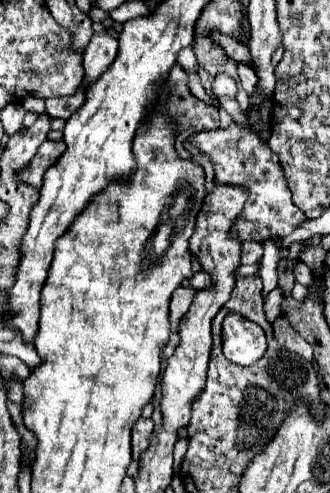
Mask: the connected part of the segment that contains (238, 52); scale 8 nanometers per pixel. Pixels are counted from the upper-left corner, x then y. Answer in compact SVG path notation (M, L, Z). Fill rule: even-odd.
M232 41L230 47L226 47L226 53L228 57L232 57L236 63L250 63L250 53L248 53L248 47L240 45L238 41Z

